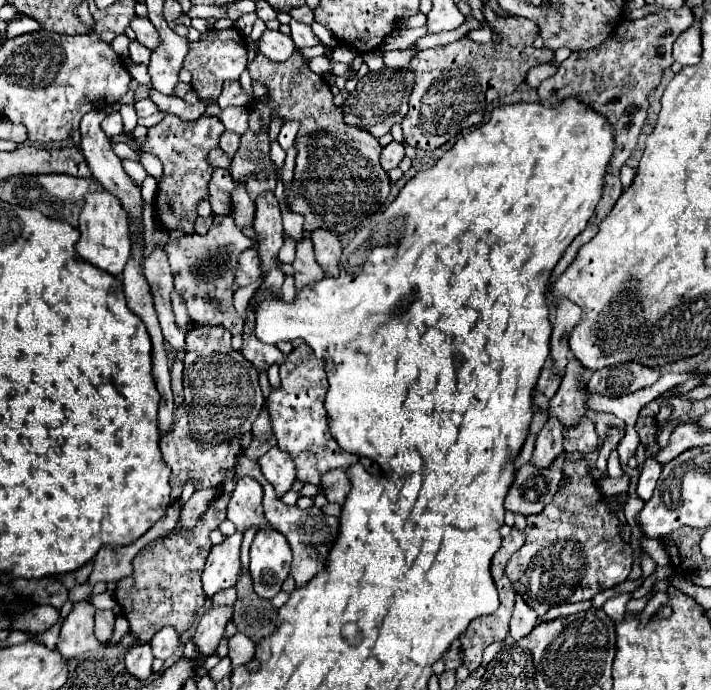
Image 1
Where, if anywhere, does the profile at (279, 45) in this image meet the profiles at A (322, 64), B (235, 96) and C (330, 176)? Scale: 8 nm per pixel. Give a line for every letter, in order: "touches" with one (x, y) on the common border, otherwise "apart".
A: apart
B: apart
C: touches (275, 60)

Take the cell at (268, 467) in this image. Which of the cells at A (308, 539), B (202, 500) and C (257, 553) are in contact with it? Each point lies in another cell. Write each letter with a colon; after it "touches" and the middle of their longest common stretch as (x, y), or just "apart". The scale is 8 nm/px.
A: touches (267, 480)
B: apart
C: apart

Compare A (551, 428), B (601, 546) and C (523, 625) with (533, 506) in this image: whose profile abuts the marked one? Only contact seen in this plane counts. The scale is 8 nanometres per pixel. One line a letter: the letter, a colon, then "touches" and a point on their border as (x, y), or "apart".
A: touches (547, 467)
B: touches (555, 493)
C: apart

